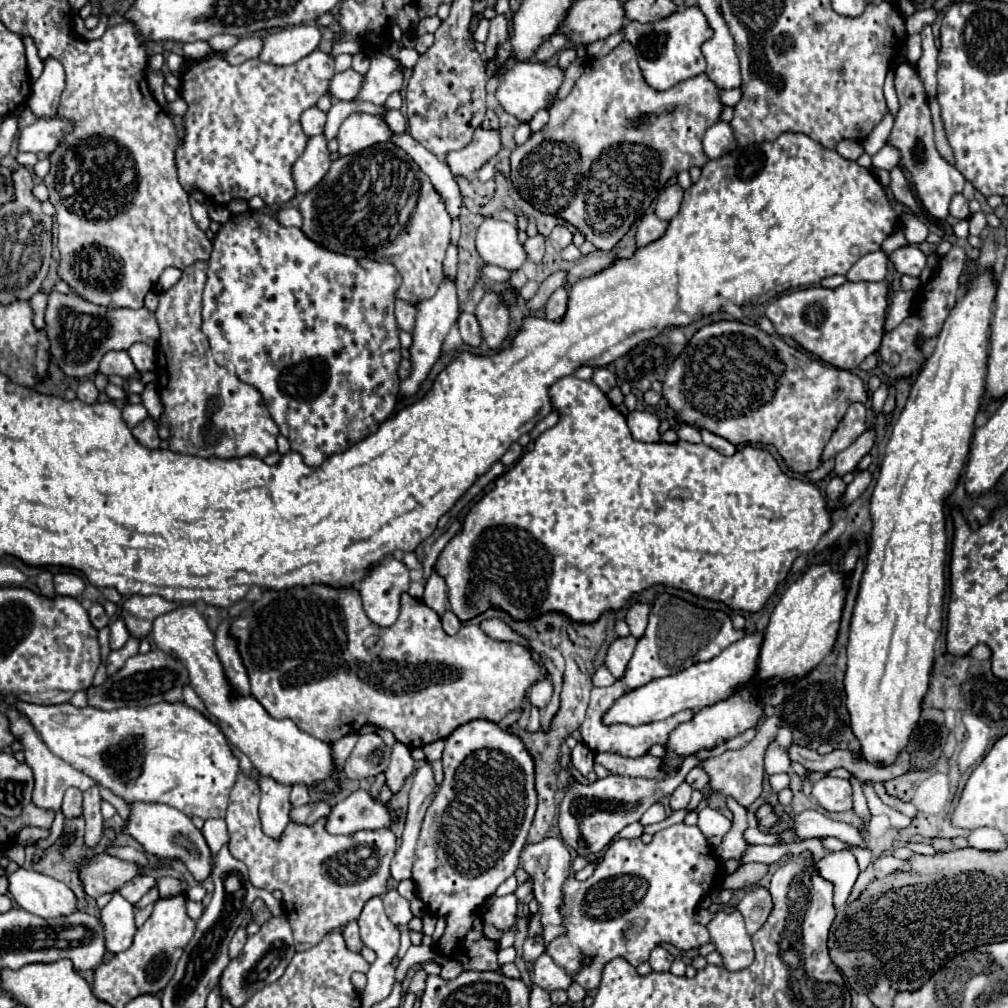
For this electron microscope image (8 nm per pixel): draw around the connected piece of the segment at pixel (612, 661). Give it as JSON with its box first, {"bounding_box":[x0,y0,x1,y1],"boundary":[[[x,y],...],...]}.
{"bounding_box":[604,637,638,679],"boundary":[[[622,637],[622,639],[616,639],[616,641],[610,645],[604,665],[610,669],[610,673],[612,673],[616,679],[624,677],[626,665],[628,665],[628,661],[630,661],[634,649],[636,649],[636,643],[638,643],[636,637]]]}

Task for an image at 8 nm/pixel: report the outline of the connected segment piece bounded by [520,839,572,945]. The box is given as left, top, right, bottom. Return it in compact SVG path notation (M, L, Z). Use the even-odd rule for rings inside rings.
M542 839L538 843L524 845L520 861L522 861L524 871L528 873L528 877L534 883L534 895L536 895L536 901L540 905L540 921L542 921L542 929L544 929L542 931L544 943L550 945L550 941L554 941L556 937L566 933L566 927L562 925L564 917L562 917L560 909L564 905L562 885L564 885L564 881L568 879L568 873L570 873L570 861L572 861L570 851L568 851L568 847L564 845L562 839Z

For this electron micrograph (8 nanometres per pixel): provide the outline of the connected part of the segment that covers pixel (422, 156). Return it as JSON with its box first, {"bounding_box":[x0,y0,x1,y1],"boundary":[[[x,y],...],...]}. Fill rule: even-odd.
{"bounding_box":[392,133,460,217],"boundary":[[[402,133],[402,135],[392,135],[392,141],[402,147],[414,161],[416,165],[430,177],[432,185],[436,187],[436,191],[446,199],[446,209],[452,217],[460,215],[460,191],[458,185],[448,169],[448,165],[444,161],[440,161],[436,155],[432,155],[430,151],[426,151],[420,143],[416,143],[410,133]]]}

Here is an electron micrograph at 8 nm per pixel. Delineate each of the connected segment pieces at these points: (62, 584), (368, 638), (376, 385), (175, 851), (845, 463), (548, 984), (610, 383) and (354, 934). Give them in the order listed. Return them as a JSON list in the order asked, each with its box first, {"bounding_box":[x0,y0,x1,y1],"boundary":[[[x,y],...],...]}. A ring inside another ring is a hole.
[{"bounding_box":[54,573,84,597],"boundary":[[[56,573],[54,575],[54,589],[58,595],[78,597],[84,591],[84,581],[80,575],[74,575],[74,573]]]},{"bounding_box":[230,585,550,749],"boundary":[[[312,585],[312,587],[292,587],[292,589],[286,589],[286,591],[264,591],[258,601],[254,601],[250,607],[246,607],[230,623],[230,635],[236,639],[238,653],[242,657],[242,663],[246,665],[250,685],[252,685],[252,697],[256,697],[258,703],[262,703],[262,707],[274,719],[292,719],[304,733],[308,733],[308,735],[312,735],[320,741],[326,741],[326,743],[334,743],[334,741],[342,739],[348,733],[358,733],[358,729],[368,723],[368,725],[376,725],[376,727],[382,727],[382,729],[390,729],[400,743],[404,743],[412,749],[414,747],[424,747],[432,741],[446,739],[454,729],[458,729],[460,725],[464,725],[472,719],[486,719],[486,721],[500,723],[502,717],[506,717],[512,711],[518,711],[526,703],[526,695],[528,695],[530,685],[534,685],[534,683],[538,683],[538,681],[542,681],[550,675],[542,663],[532,659],[532,653],[530,653],[528,647],[520,645],[520,643],[495,640],[488,637],[476,625],[462,625],[458,635],[454,635],[454,637],[446,635],[442,631],[440,617],[430,607],[426,607],[422,601],[410,597],[408,593],[404,593],[404,603],[400,607],[398,621],[388,629],[380,629],[378,625],[374,625],[366,617],[364,609],[362,609],[360,593],[352,587],[334,589],[334,587],[328,587],[328,585]]]},{"bounding_box":[202,211,402,465],"boundary":[[[246,211],[240,215],[232,215],[216,233],[214,237],[214,249],[212,249],[212,261],[208,261],[208,281],[202,293],[202,331],[210,341],[210,347],[214,351],[214,359],[218,365],[232,365],[234,373],[240,381],[256,387],[262,393],[262,399],[278,425],[280,433],[290,441],[290,449],[300,453],[306,461],[306,465],[320,465],[326,461],[326,457],[332,457],[334,453],[342,453],[350,449],[350,445],[356,445],[358,441],[366,439],[370,433],[376,433],[380,423],[386,421],[398,403],[400,395],[400,379],[398,379],[398,365],[400,365],[400,339],[398,339],[398,323],[394,317],[394,301],[398,285],[402,283],[402,277],[398,269],[390,263],[380,263],[374,259],[364,257],[364,267],[354,257],[346,257],[342,253],[334,253],[316,241],[310,241],[302,229],[298,227],[284,227],[278,223],[276,217],[262,213],[262,211]]]},{"bounding_box":[122,803,212,881],"boundary":[[[128,803],[128,807],[130,807],[130,815],[124,821],[122,833],[136,839],[146,853],[166,859],[178,859],[186,863],[188,871],[196,877],[196,881],[202,881],[210,875],[212,861],[210,861],[208,845],[202,833],[192,825],[192,821],[184,813],[180,813],[170,805],[160,805],[160,803]]]},{"bounding_box":[834,427,876,477],"boundary":[[[870,427],[850,447],[846,447],[844,451],[840,451],[836,455],[836,469],[834,469],[836,475],[842,477],[844,473],[854,471],[856,465],[858,465],[858,461],[872,449],[874,439],[876,439],[876,433],[874,433],[874,427]]]},{"bounding_box":[534,953,574,993],"boundary":[[[542,953],[534,961],[534,983],[540,985],[544,991],[552,993],[556,989],[568,989],[574,979],[570,977],[570,973],[566,973],[566,969],[556,965],[548,953]]]},{"bounding_box":[592,367,618,393],"boundary":[[[606,367],[594,369],[592,381],[594,381],[594,383],[596,383],[604,393],[608,393],[612,387],[616,387],[616,385],[618,385],[618,383],[616,383],[616,375],[614,375],[610,369],[606,369]]]},{"bounding_box":[342,921,364,953],"boundary":[[[350,921],[350,923],[344,927],[342,935],[344,935],[346,947],[348,947],[350,951],[354,951],[354,953],[360,953],[360,951],[362,951],[364,945],[362,945],[362,939],[360,939],[360,933],[358,933],[358,923],[356,923],[356,921]]]}]

